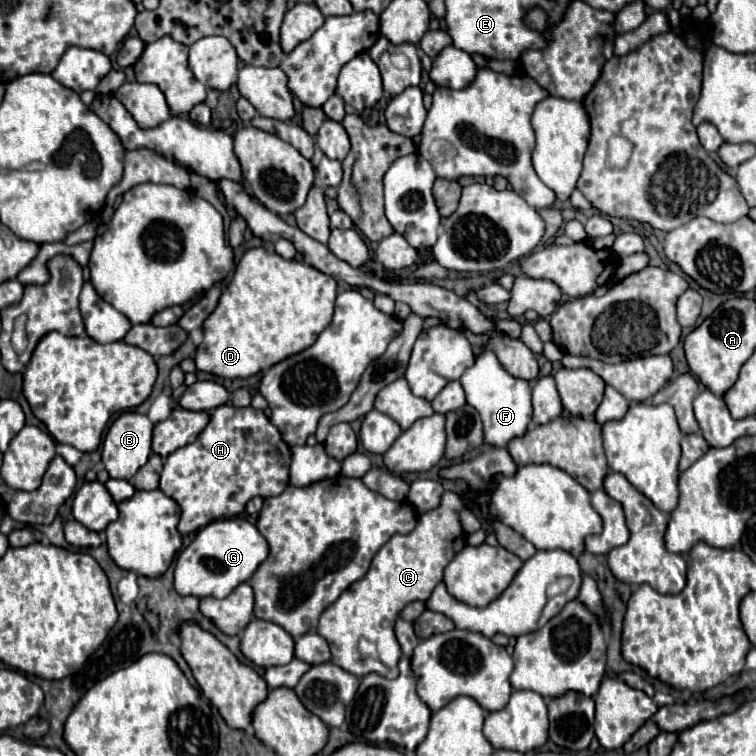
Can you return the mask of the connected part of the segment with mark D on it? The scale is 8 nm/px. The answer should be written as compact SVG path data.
M262 247L246 251L236 267L230 285L224 289L218 307L204 323L204 341L196 353L196 367L216 377L246 379L264 369L270 369L294 353L302 353L302 349L308 349L318 339L322 329L330 325L336 295L336 279L320 273L310 265L294 259L282 259L280 255L268 253Z

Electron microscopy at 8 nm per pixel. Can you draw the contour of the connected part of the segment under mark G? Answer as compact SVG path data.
M242 517L212 521L202 527L194 541L178 555L174 569L174 587L180 595L224 599L240 583L248 581L258 565L268 557L268 543L260 531Z

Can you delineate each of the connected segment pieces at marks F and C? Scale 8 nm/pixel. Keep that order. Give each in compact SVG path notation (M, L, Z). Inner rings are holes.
M484 351L476 357L476 363L464 371L460 383L466 393L466 403L478 409L484 427L484 445L488 447L506 447L510 439L522 437L532 421L532 401L530 401L530 385L524 379L512 377L498 363L492 351Z
M446 491L438 509L432 509L418 517L418 525L408 535L394 535L372 559L368 573L352 583L336 603L332 603L322 615L318 633L330 643L332 663L346 669L356 677L366 673L378 673L382 677L399 675L398 662L402 651L394 635L394 621L408 601L426 601L432 589L442 581L444 567L466 545L466 533L460 525L458 513L462 501L458 495ZM366 637L378 645L378 661L364 659L358 653L358 639Z

